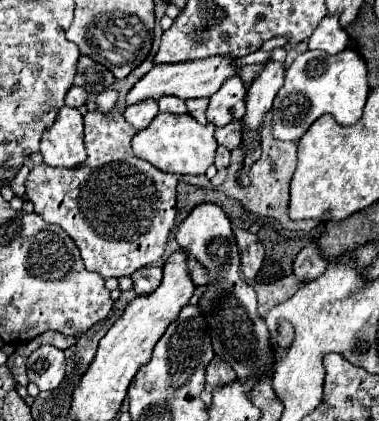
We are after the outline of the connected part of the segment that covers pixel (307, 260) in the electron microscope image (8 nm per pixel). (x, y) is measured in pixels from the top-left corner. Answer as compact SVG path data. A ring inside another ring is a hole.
M312 242L300 250L300 254L294 260L294 274L300 280L314 280L326 270L328 260L322 256L318 242Z

